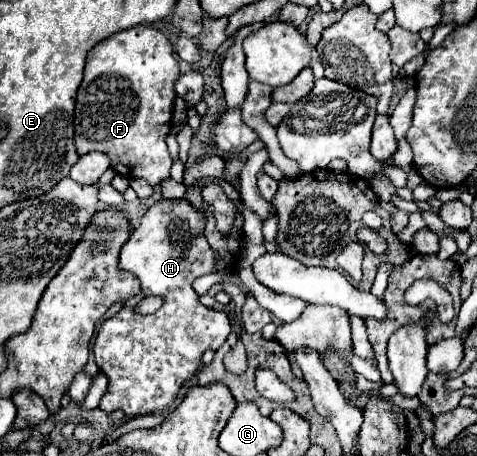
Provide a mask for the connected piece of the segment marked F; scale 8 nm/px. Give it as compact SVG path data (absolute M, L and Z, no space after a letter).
M131 27L119 31L91 49L87 55L83 83L77 89L75 101L75 147L79 155L101 151L111 159L115 173L127 179L143 177L149 185L159 185L163 179L169 179L173 159L167 151L165 137L173 125L173 101L175 81L179 77L179 63L173 57L173 47L169 39L153 27Z

